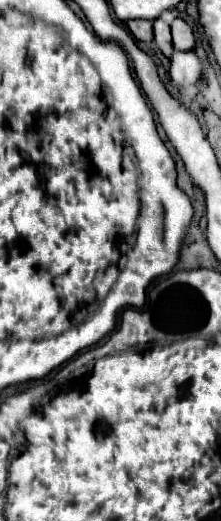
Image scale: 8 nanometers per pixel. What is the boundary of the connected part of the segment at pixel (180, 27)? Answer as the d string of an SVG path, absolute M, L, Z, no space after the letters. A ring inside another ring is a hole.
M174 19L172 21L172 39L174 39L174 47L178 51L190 51L190 49L196 47L194 31L184 19Z

